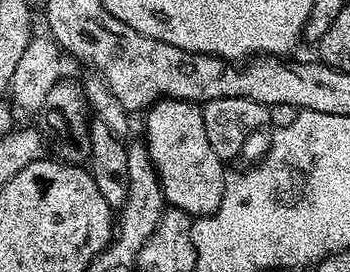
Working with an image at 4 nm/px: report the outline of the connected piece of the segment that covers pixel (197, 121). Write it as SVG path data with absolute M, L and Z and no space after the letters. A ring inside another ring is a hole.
M161 98L151 103L145 112L146 135L144 142L162 183L162 193L167 204L181 209L191 217L210 215L224 197L227 168L224 161L216 157L212 145L208 145L208 133L204 133L204 117L199 104L183 99Z

